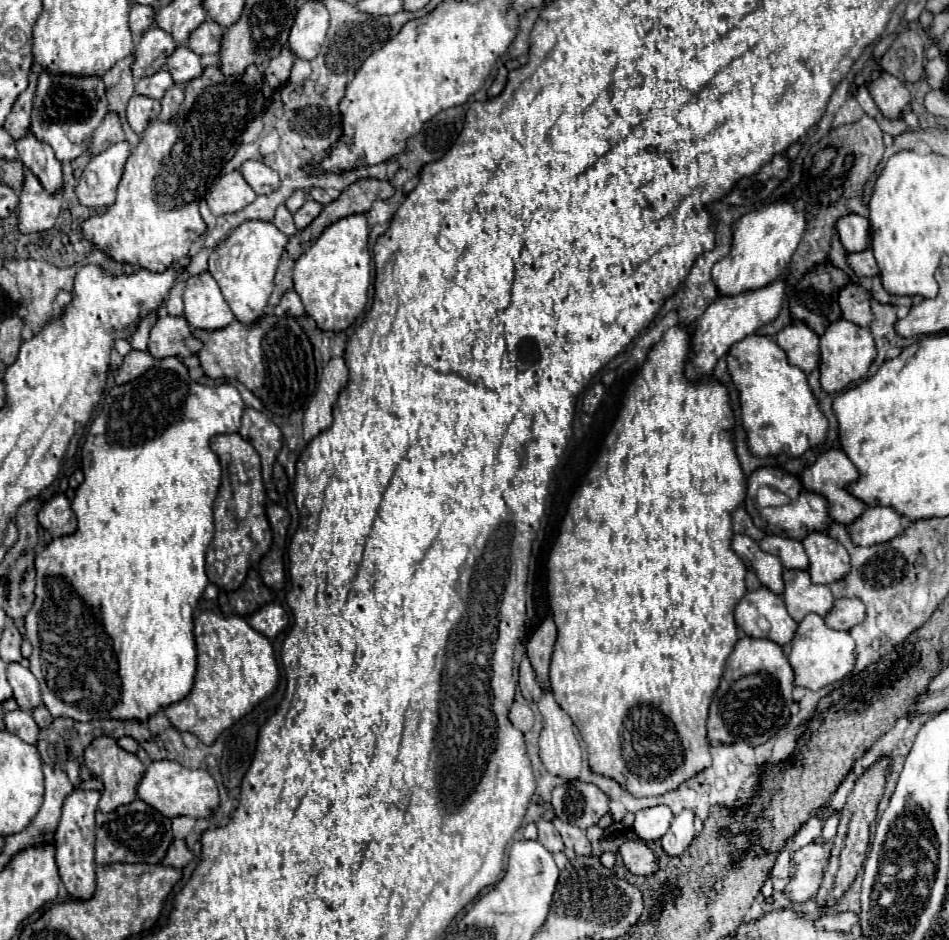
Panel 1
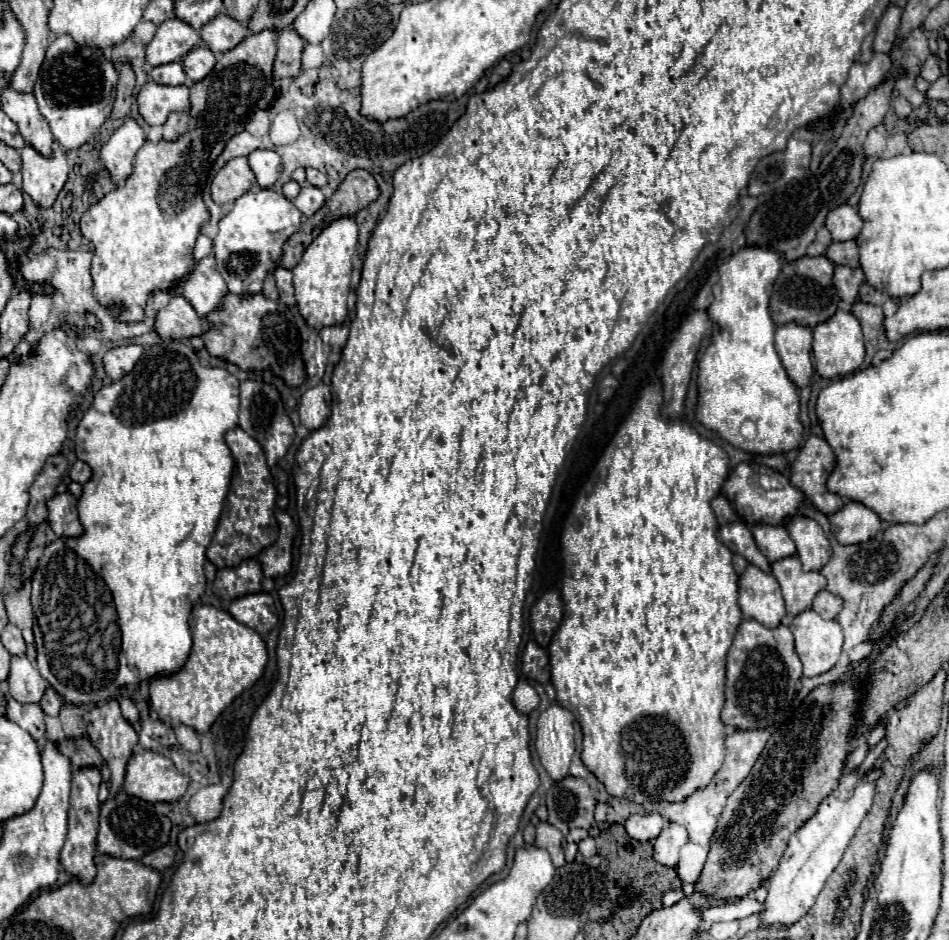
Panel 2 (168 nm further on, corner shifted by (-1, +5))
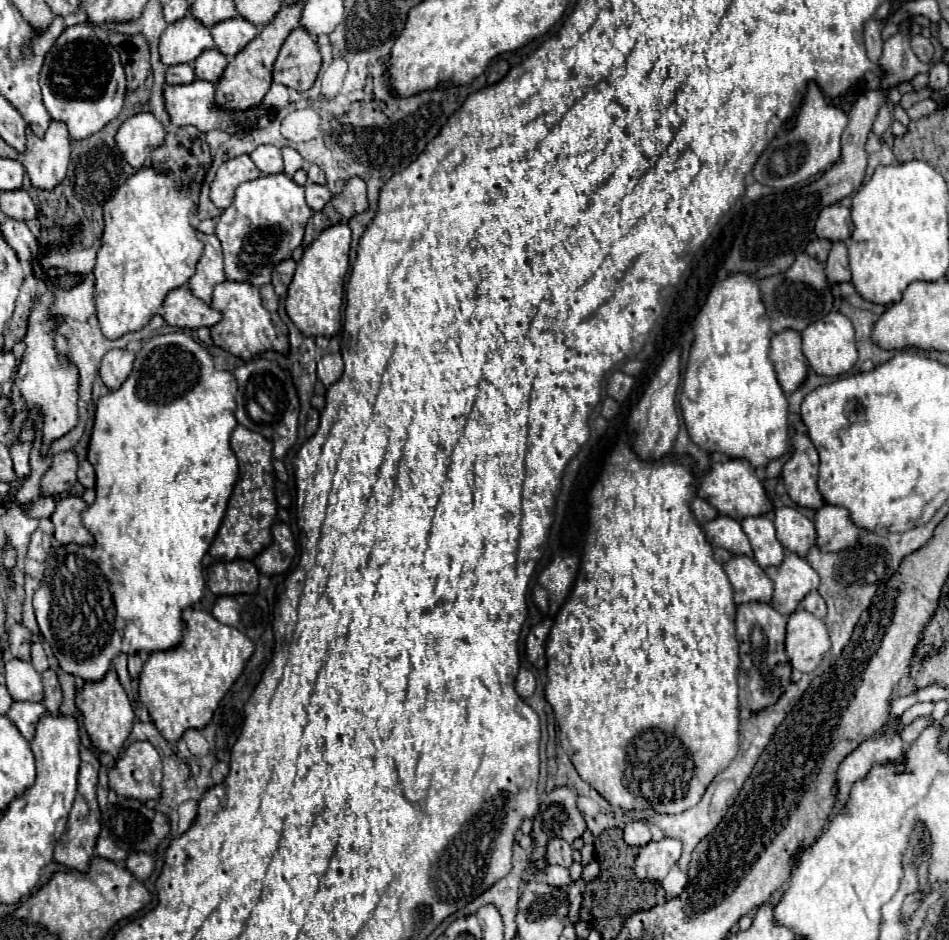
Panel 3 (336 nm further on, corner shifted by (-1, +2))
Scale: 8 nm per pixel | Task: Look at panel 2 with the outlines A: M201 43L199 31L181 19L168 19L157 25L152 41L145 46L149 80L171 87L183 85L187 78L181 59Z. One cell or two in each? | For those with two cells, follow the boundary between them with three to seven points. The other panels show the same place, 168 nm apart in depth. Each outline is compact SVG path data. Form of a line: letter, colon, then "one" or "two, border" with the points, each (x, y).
A: two, border (180, 62), (173, 61), (171, 63), (155, 66), (149, 65), (146, 67)

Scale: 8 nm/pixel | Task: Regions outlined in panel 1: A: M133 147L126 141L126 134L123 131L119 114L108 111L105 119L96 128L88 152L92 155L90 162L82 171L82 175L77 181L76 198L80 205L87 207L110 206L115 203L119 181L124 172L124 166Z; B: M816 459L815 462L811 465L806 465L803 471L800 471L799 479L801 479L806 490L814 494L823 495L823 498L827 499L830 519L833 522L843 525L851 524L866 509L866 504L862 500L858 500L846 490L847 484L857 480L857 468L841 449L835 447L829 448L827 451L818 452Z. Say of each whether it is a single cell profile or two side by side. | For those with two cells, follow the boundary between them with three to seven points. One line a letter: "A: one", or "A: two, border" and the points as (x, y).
A: two, border (125, 140), (111, 143), (92, 156)
B: one

